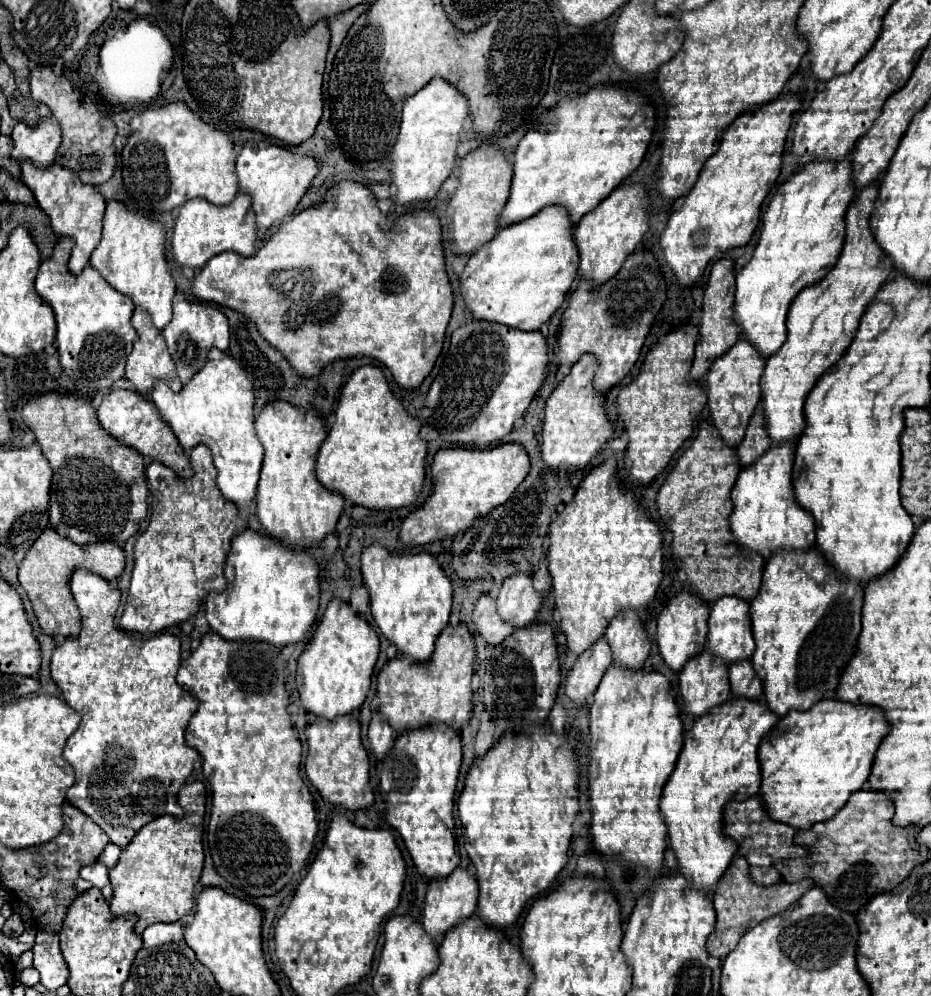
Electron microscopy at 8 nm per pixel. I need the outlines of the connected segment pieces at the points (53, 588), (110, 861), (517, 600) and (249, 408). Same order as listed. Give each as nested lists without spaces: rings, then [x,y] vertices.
[[[48,528],[22,560],[18,580],[32,602],[42,632],[54,638],[56,636],[66,638],[66,636],[78,636],[80,632],[80,610],[76,608],[74,596],[70,592],[70,576],[74,574],[74,570],[86,568],[112,582],[120,578],[124,566],[126,566],[126,554],[118,544],[100,542],[100,544],[78,546],[72,544],[68,538],[60,536],[58,532],[54,532],[52,528]]]
[[[110,842],[110,844],[104,848],[104,852],[100,854],[100,860],[102,860],[102,862],[108,866],[108,868],[112,868],[112,866],[118,862],[120,850],[122,850],[120,846],[116,846],[116,844],[112,844],[112,842]]]
[[[508,576],[498,592],[498,612],[514,628],[530,626],[542,604],[542,594],[534,590],[532,576]]]
[[[212,348],[204,368],[196,378],[184,384],[180,392],[172,392],[168,384],[156,384],[156,388],[152,388],[152,400],[184,450],[192,450],[192,446],[198,444],[206,444],[212,450],[220,492],[226,500],[234,502],[240,508],[240,516],[248,520],[256,496],[264,448],[256,438],[254,428],[254,388],[240,360],[228,352]]]

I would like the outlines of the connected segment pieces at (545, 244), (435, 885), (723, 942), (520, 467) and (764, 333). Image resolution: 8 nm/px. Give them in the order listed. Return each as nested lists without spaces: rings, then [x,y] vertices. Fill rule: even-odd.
[[[544,208],[540,216],[512,224],[512,228],[502,228],[488,244],[478,248],[460,274],[462,296],[474,318],[520,330],[538,330],[544,322],[548,322],[550,316],[562,306],[566,292],[576,278],[576,260],[580,260],[580,256],[576,252],[576,244],[572,244],[572,232],[574,226],[568,224],[568,214],[564,208]]]
[[[456,868],[450,876],[436,878],[430,882],[428,892],[426,892],[426,906],[424,906],[422,924],[434,940],[440,940],[462,918],[472,916],[476,912],[476,904],[478,904],[478,882],[476,882],[476,878],[468,870]]]
[[[736,856],[714,888],[712,900],[714,900],[714,908],[716,908],[716,930],[708,936],[708,944],[706,944],[708,954],[714,958],[720,958],[720,960],[726,958],[736,948],[738,940],[744,936],[746,930],[754,928],[762,920],[768,920],[776,914],[784,912],[794,902],[798,902],[806,890],[812,888],[812,880],[802,880],[796,884],[780,882],[774,886],[758,886],[748,878],[750,878],[748,862],[742,856]]]
[[[506,442],[488,450],[440,448],[432,462],[432,494],[404,520],[400,542],[406,546],[424,546],[468,530],[476,518],[486,516],[492,508],[504,504],[528,472],[528,452],[518,442]]]
[[[852,156],[844,160],[816,160],[816,164],[804,164],[798,174],[792,174],[772,196],[772,202],[764,214],[762,232],[752,260],[736,276],[736,304],[734,316],[742,328],[742,338],[754,344],[764,358],[780,350],[786,340],[786,312],[794,298],[808,286],[818,284],[836,264],[836,258],[842,252],[846,224],[844,216],[850,202],[856,196],[852,184]]]

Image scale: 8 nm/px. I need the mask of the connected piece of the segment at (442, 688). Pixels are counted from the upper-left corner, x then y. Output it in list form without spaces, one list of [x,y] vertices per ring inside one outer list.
[[[446,626],[438,640],[432,658],[424,664],[412,662],[410,656],[394,656],[388,664],[380,670],[378,682],[378,712],[390,722],[394,730],[402,728],[418,728],[432,722],[448,724],[458,730],[468,726],[470,712],[472,712],[472,674],[474,674],[474,656],[476,656],[476,642],[474,634],[464,626]]]

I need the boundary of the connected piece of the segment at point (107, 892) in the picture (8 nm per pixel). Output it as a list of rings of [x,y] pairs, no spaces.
[[[100,860],[90,864],[90,866],[84,866],[80,870],[80,876],[84,876],[84,880],[90,880],[94,886],[98,886],[106,900],[112,898],[112,886],[110,886],[110,880],[108,880],[108,868]]]

